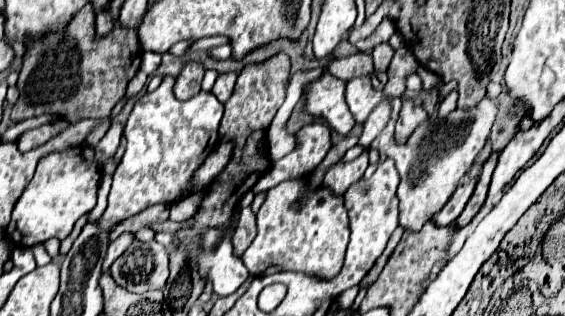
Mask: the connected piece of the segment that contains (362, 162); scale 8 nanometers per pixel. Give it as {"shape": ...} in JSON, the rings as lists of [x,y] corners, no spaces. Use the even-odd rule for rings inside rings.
{"shape":[[[368,152],[360,154],[356,160],[350,162],[338,162],[334,166],[328,168],[326,176],[324,176],[324,186],[328,186],[330,190],[334,190],[334,194],[344,194],[346,188],[360,180],[364,170],[368,168]]]}

